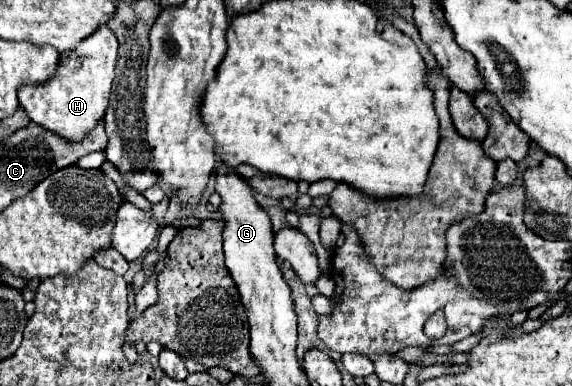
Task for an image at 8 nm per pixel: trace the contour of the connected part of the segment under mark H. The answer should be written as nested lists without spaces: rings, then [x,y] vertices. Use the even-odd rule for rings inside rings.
[[[103,24],[71,52],[59,54],[57,74],[43,84],[23,84],[19,88],[19,104],[31,122],[63,136],[65,140],[81,140],[105,116],[111,82],[115,78],[119,40],[115,32]]]

